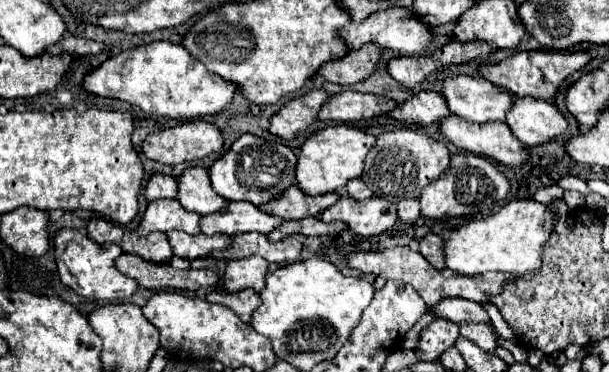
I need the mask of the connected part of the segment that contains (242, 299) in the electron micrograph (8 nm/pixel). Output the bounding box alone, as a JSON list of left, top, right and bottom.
[206,290,260,324]

